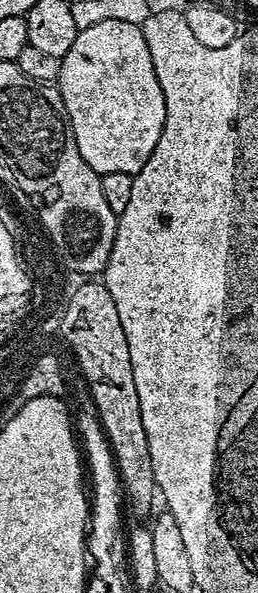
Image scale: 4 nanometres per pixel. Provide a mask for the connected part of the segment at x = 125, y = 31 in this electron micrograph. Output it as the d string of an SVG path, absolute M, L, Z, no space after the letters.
M108 19L79 30L73 47L61 58L57 88L65 103L73 139L77 139L77 151L81 151L81 159L85 159L95 173L121 171L134 175L149 163L149 155L153 155L153 147L157 147L157 139L161 139L165 127L165 95L157 71L153 71L153 55L149 55L140 26Z

